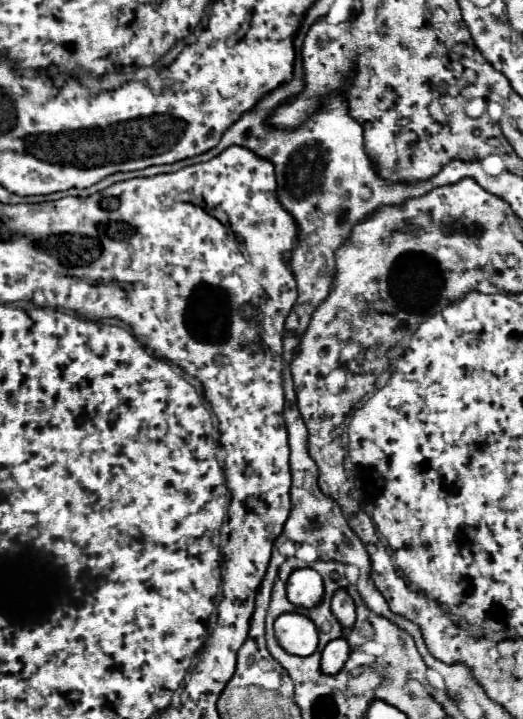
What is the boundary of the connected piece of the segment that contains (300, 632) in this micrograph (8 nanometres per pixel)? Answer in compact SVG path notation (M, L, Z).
M284 613L274 621L274 635L282 649L292 655L306 657L318 647L318 629L310 617L302 613Z

